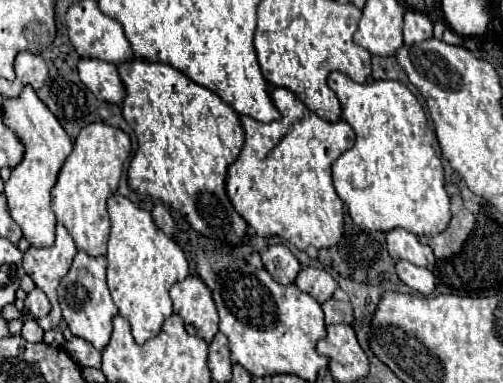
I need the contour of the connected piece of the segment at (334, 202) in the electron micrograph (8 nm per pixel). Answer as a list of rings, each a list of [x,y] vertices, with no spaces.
[[[273,88],[271,100],[279,110],[281,120],[271,124],[259,124],[259,121],[249,116],[240,116],[245,142],[237,160],[227,170],[227,196],[239,216],[255,230],[257,236],[279,236],[297,246],[299,250],[305,250],[307,246],[333,246],[343,236],[345,208],[333,188],[331,164],[353,146],[355,132],[345,120],[329,122],[319,118],[287,88]]]

